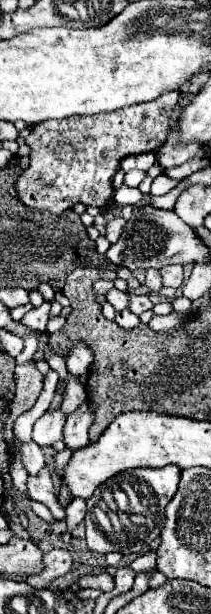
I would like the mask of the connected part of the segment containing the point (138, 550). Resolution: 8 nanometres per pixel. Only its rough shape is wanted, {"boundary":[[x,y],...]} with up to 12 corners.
{"boundary":[[135,468],[141,510],[115,476],[87,502],[91,552],[141,556],[161,534],[181,470]]}

